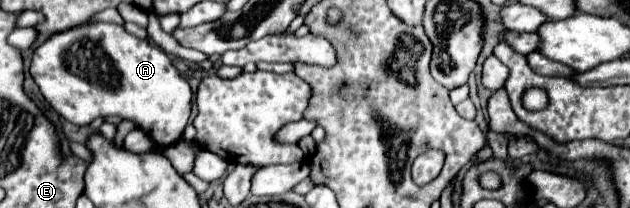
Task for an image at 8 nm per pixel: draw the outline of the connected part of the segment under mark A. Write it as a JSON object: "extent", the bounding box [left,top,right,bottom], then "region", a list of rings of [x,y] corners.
{"extent":[31,23,191,147],"region":[[[83,23],[61,33],[53,33],[35,53],[31,61],[31,77],[37,83],[45,101],[67,121],[75,125],[89,125],[95,117],[123,115],[145,131],[159,147],[177,143],[191,115],[191,87],[175,69],[165,51],[147,39],[137,39],[125,27],[115,23]]]}

